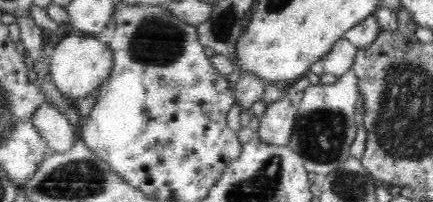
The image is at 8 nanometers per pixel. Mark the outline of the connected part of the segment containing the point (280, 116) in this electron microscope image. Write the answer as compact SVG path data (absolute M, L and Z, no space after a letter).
M288 97L267 104L257 125L257 138L268 145L286 147L291 141L297 115L297 106Z

